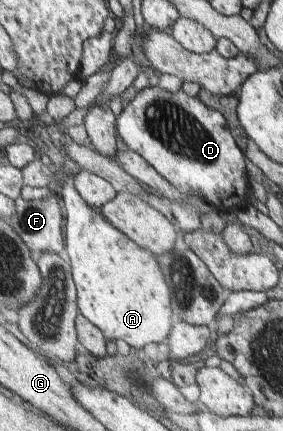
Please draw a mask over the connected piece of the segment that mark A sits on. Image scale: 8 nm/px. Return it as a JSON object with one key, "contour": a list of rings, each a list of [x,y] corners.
{"contour":[[[63,175],[66,177],[64,181],[61,180],[60,196],[67,211],[63,240],[66,242],[65,255],[70,259],[72,276],[78,289],[78,310],[105,334],[107,340],[123,340],[132,350],[145,348],[151,343],[167,342],[178,320],[171,310],[169,286],[166,285],[167,280],[157,256],[140,248],[130,237],[115,228],[103,216],[102,210],[87,204],[74,184],[75,176]]]}

